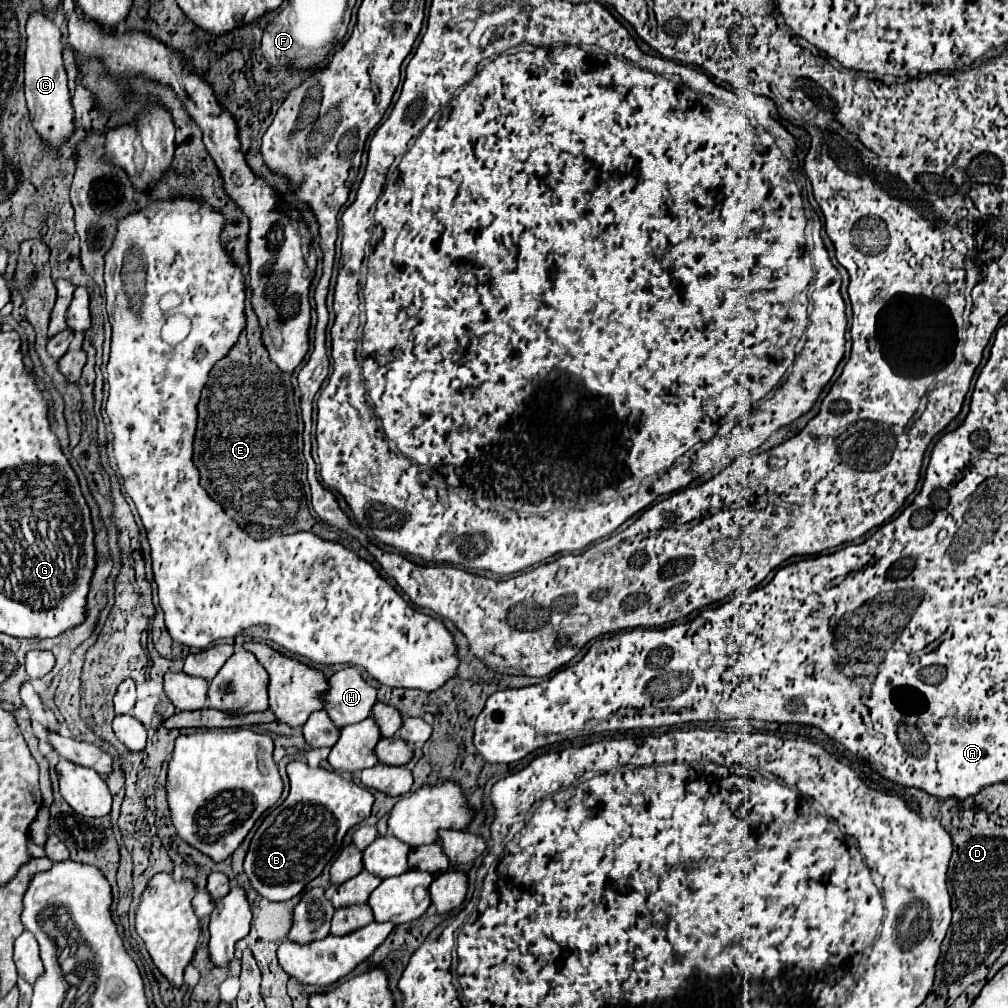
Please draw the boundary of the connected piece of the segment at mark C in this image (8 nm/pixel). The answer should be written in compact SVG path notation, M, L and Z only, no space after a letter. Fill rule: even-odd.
M31 11L27 19L27 51L25 51L25 97L31 111L31 123L35 131L49 145L59 145L73 135L73 105L67 89L67 75L63 67L61 29L55 19Z

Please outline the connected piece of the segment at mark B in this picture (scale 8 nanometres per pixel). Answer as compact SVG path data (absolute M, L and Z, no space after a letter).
M291 761L287 775L291 781L289 797L263 819L245 857L245 873L253 889L269 901L287 901L299 895L337 855L345 833L367 819L373 807L373 795L365 787L341 779L335 771Z

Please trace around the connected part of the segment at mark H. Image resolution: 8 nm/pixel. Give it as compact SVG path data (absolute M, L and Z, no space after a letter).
M345 667L329 679L331 689L325 693L325 711L337 727L359 723L371 717L377 701L377 689L371 687L357 667Z

